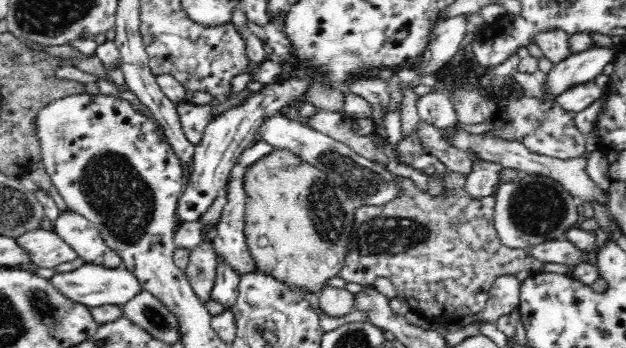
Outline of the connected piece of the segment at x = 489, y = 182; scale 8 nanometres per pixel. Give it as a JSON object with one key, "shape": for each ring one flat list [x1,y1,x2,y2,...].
{"shape":[[473,161,473,172,466,176,465,190,471,198,483,198,499,186,498,176,503,166,491,161]]}

